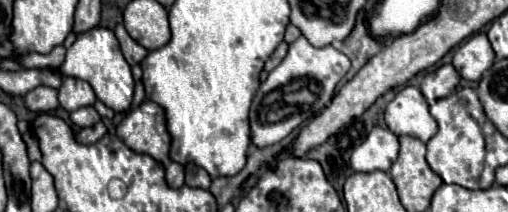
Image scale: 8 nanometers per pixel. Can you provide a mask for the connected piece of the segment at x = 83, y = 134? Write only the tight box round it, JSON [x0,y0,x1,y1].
[76,122,106,144]

